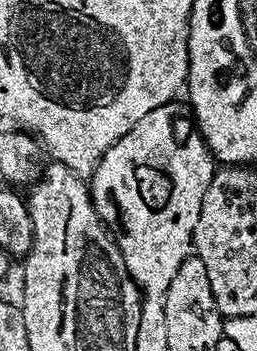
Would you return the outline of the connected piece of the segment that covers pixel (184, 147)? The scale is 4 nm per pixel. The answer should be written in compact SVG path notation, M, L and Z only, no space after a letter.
M173 103L165 104L160 110L152 110L152 114L138 123L115 148L108 150L92 177L94 209L102 217L103 224L118 224L122 233L116 236L116 243L122 253L125 271L129 279L134 279L150 298L165 297L176 274L192 256L194 227L200 222L200 210L216 171L215 157L207 148L195 121L187 113L186 117L178 112L178 107L177 103Z

